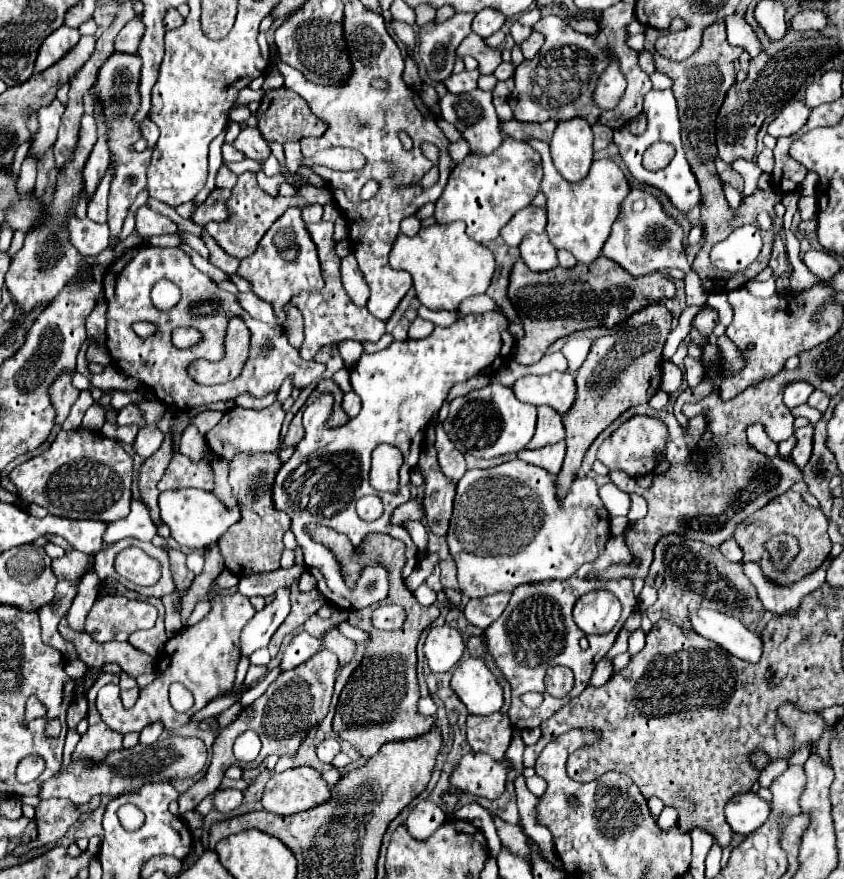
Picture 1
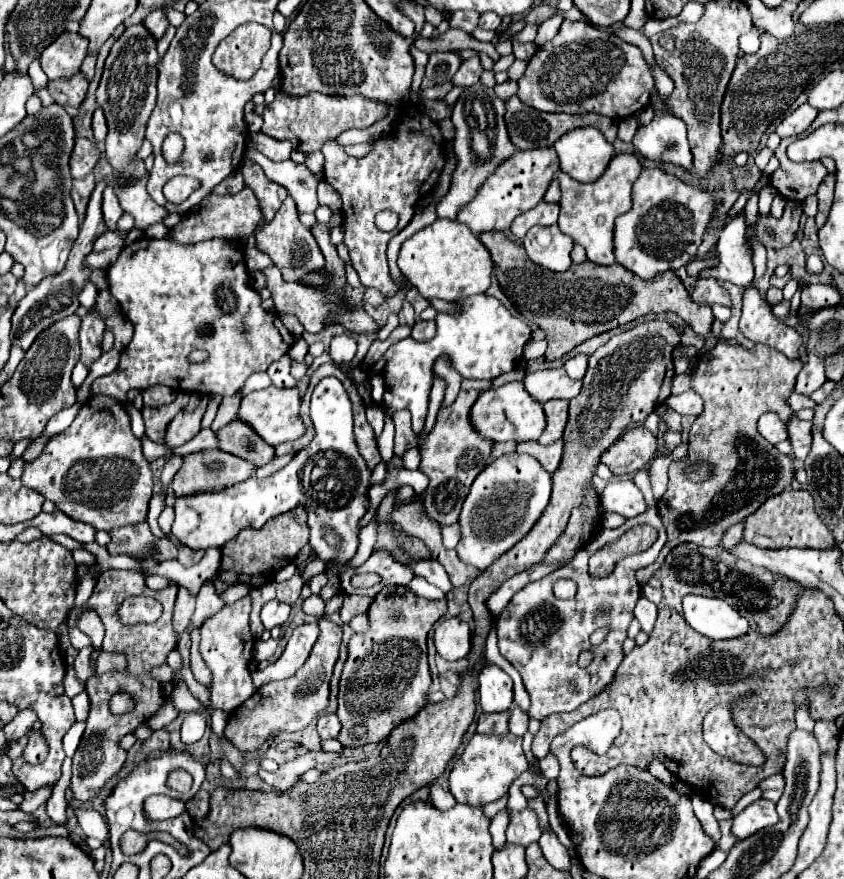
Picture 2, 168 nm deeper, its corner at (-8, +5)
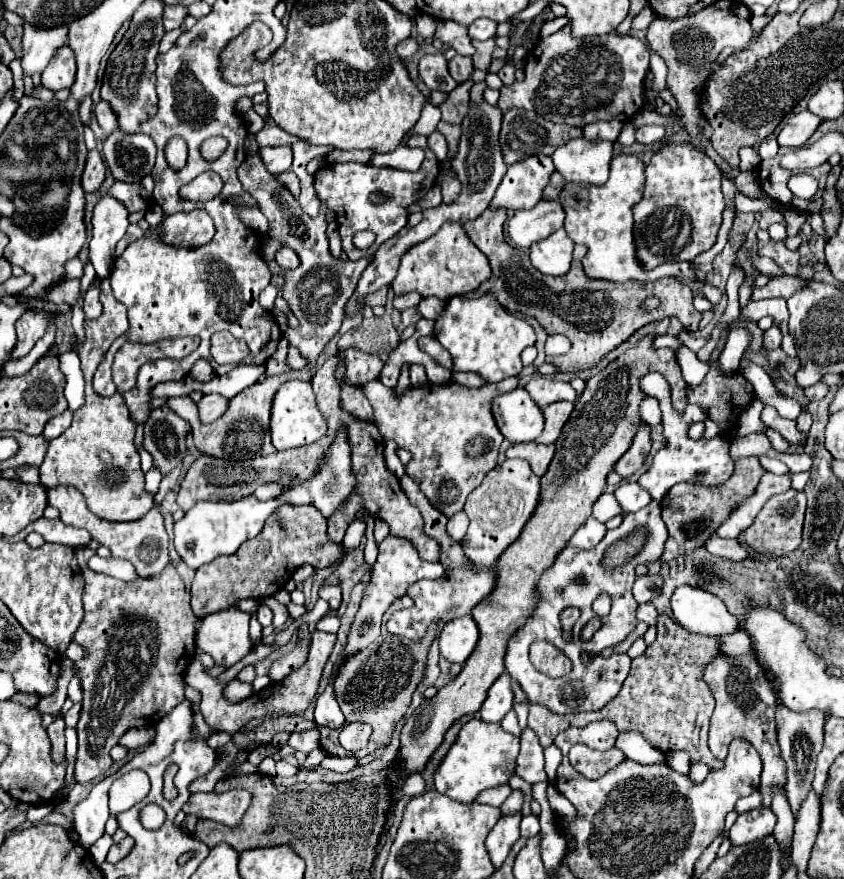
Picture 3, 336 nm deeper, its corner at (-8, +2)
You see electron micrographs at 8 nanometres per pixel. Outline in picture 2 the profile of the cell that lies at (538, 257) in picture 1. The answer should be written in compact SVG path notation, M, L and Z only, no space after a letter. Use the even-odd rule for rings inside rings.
M535 226L527 232L523 246L527 250L529 260L547 268L551 272L565 272L571 266L569 252L573 248L573 240L555 226Z

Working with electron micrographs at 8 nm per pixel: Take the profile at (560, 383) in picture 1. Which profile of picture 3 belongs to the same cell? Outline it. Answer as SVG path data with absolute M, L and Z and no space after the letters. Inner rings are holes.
M537 377L525 385L529 395L539 407L551 405L555 401L575 401L577 393L567 381L557 381L551 377Z

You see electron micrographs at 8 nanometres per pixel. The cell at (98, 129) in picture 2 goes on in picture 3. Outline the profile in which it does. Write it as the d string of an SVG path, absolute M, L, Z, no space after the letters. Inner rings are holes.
M103 99L95 105L95 117L97 117L101 129L105 131L105 135L109 135L111 131L115 131L115 127L119 127L119 123L115 119L115 111L111 111L111 105Z

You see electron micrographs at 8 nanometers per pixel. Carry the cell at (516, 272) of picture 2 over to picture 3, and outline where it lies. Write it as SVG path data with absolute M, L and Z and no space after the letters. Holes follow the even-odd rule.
M499 207L499 211L487 209L483 215L479 215L479 219L469 221L469 223L463 225L465 227L465 233L469 235L469 239L487 255L487 259L491 263L491 269L493 269L489 281L481 283L477 287L477 291L473 291L473 293L469 293L465 297L479 297L479 295L491 291L499 299L499 303L503 303L509 311L513 311L513 313L527 313L527 315L535 317L545 327L545 331L549 335L553 335L553 333L565 335L571 341L569 353L557 355L557 357L547 357L547 363L553 363L553 365L561 367L563 371L585 371L585 369L591 369L609 351L617 349L623 341L627 341L639 327L643 327L643 325L647 325L651 321L663 319L663 317L677 317L687 331L697 331L699 321L701 321L701 313L693 307L693 299L691 299L693 293L691 293L689 285L683 285L677 279L661 279L661 281L655 281L655 283L639 283L639 281L629 281L629 283L591 281L583 273L581 263L577 263L577 261L573 261L571 271L567 275L563 275L563 277L547 277L547 275L539 273L537 269L533 269L527 251L515 249L509 243L505 243L505 235L503 235L503 223L505 223L505 219L507 219L507 211L503 211L503 207ZM651 295L655 295L655 297L661 299L661 307L655 309L653 313L645 313L641 309L641 303L643 303L643 299L647 299Z

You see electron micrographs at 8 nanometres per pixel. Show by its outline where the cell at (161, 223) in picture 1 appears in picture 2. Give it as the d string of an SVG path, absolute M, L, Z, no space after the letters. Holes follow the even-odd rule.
M147 180L129 184L129 186L123 186L123 188L115 188L115 194L121 202L123 212L127 212L135 218L135 228L141 230L143 234L151 224L163 222L163 218L169 214L165 208L155 204L155 200L147 194L145 182Z

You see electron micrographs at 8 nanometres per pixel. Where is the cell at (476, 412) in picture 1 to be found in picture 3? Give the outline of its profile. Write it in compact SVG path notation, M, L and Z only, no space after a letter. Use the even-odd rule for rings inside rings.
M523 387L493 399L493 417L511 443L535 441L543 431L543 413Z

